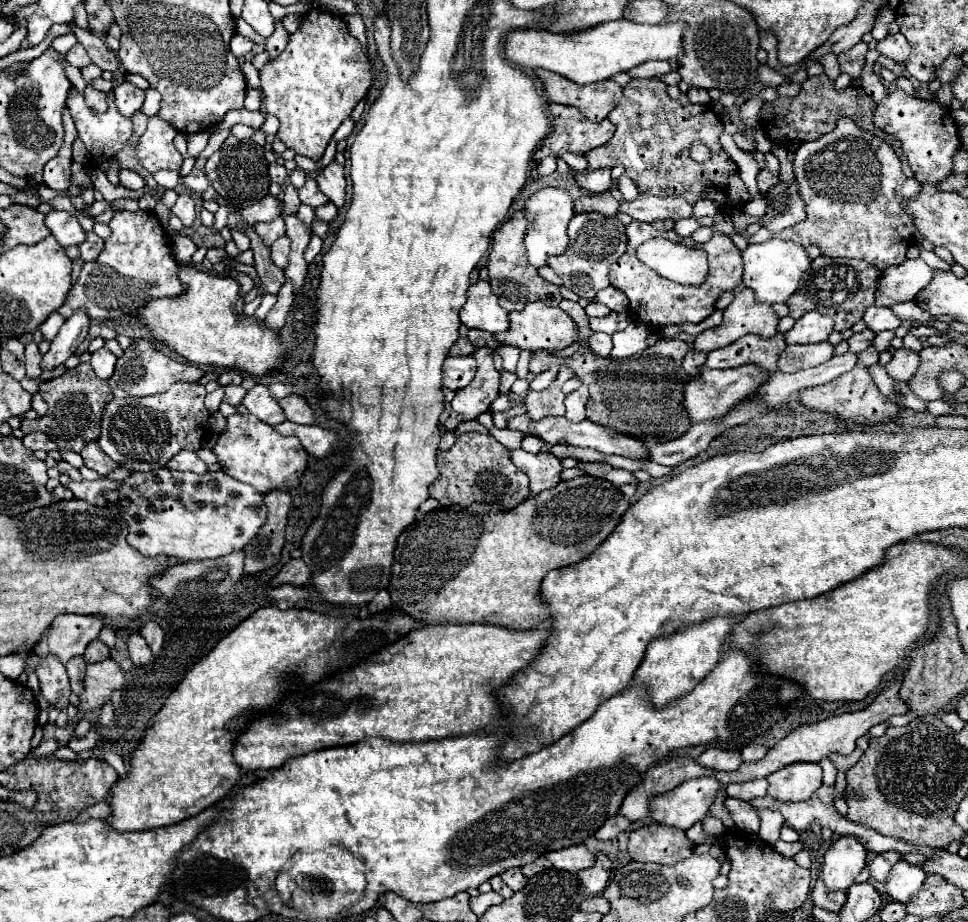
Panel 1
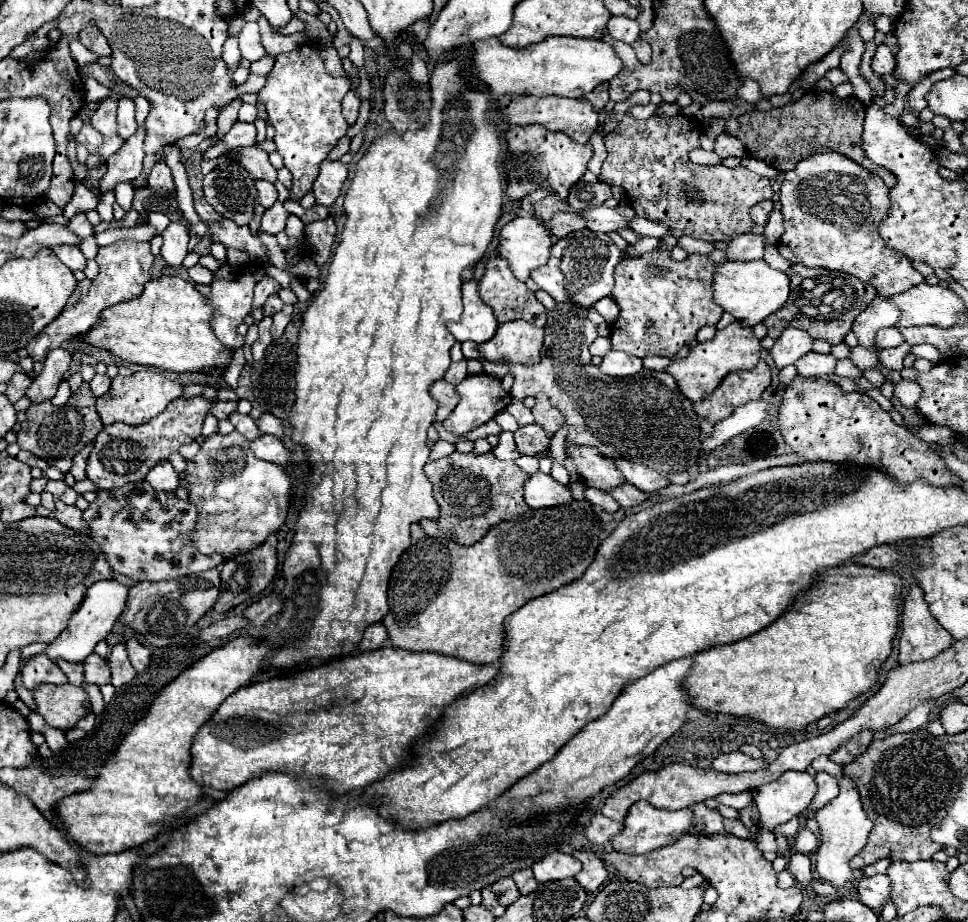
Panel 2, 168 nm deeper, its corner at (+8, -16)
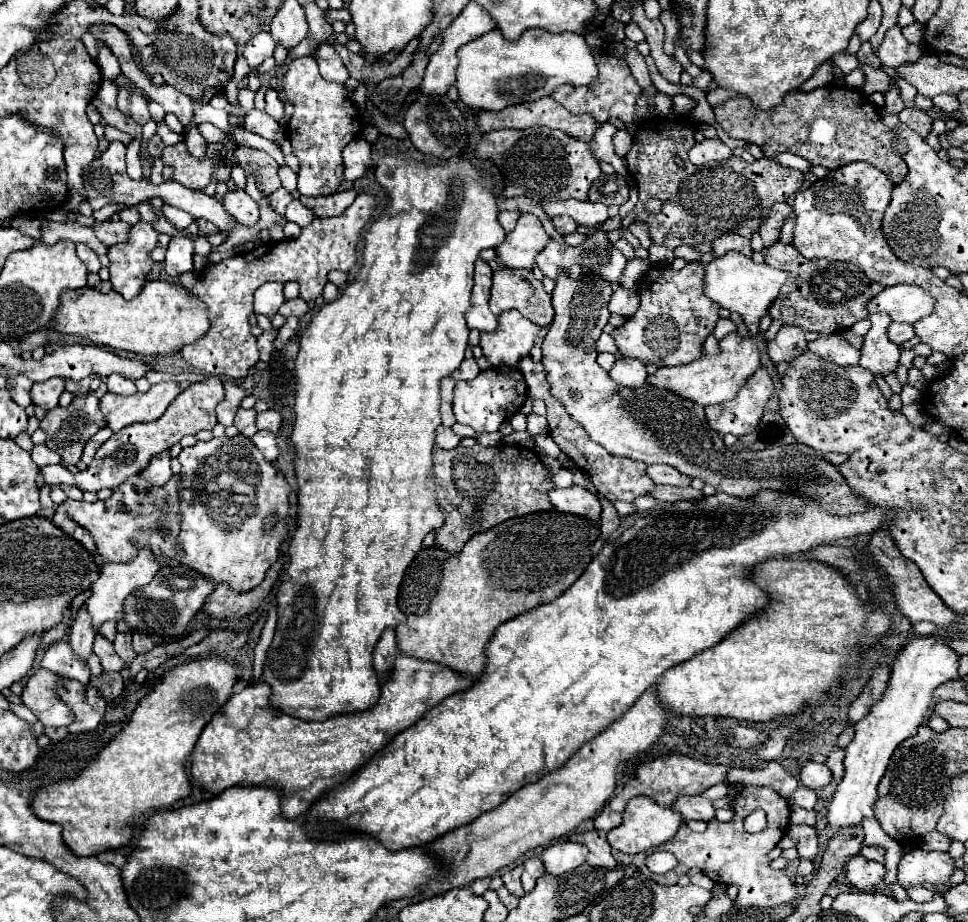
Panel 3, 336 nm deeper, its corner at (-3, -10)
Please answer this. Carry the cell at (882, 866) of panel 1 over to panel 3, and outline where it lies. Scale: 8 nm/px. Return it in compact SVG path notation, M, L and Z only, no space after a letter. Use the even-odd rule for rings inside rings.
M863 846L863 848L861 848L861 854L863 854L863 858L867 858L867 860L875 860L875 862L885 864L885 850L879 848L879 846Z

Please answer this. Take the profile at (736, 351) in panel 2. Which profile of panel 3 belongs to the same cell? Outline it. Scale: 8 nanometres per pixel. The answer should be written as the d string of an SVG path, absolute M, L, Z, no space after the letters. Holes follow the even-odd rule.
M731 332L719 342L719 354L713 356L703 354L695 362L683 366L663 366L653 376L649 376L647 382L657 388L667 388L683 398L689 398L699 406L711 406L735 398L737 390L759 366L761 366L761 352L757 340L753 336L739 336L737 332Z

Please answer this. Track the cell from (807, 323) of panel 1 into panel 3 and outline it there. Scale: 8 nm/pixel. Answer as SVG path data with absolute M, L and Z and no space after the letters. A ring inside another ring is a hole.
M781 326L777 336L767 344L767 352L775 364L791 362L799 354L807 352L805 330L799 326Z

